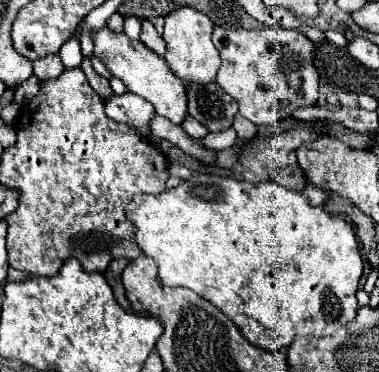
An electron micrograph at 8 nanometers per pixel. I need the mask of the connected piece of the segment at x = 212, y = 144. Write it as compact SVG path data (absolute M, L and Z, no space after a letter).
M231 127L230 129L216 133L210 132L206 137L196 142L207 149L221 151L233 147L236 144L237 139L237 133L234 128Z

